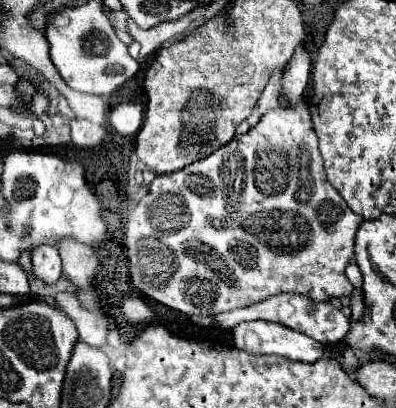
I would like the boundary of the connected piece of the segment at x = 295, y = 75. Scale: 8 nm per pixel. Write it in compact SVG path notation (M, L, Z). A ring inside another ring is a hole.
M297 47L287 69L283 71L283 95L289 99L289 105L303 101L305 87L311 77L311 59L305 47Z

